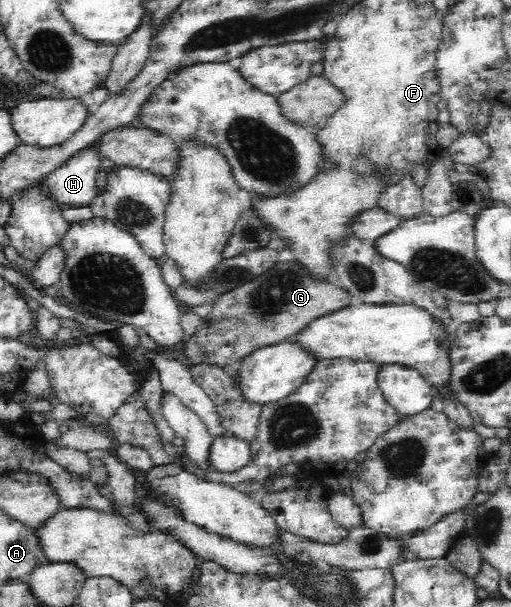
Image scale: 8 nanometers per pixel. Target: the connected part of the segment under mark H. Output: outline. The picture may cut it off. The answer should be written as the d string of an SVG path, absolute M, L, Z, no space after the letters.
M87 148L69 158L57 170L46 176L49 196L67 208L81 208L97 196L97 178L100 154Z

